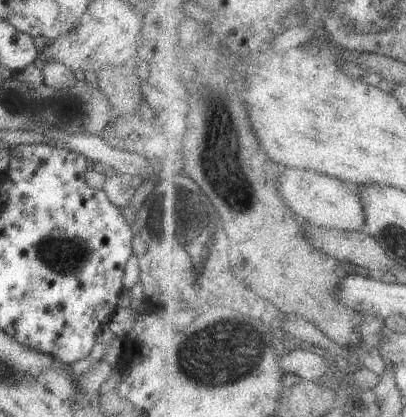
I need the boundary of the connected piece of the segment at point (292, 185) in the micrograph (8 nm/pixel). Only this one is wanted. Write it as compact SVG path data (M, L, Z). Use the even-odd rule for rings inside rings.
M290 168L280 178L280 191L286 203L300 217L314 225L344 231L365 231L367 209L357 186L331 175Z

